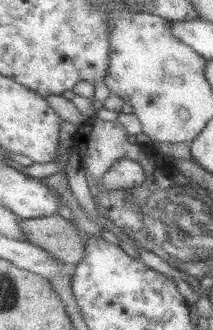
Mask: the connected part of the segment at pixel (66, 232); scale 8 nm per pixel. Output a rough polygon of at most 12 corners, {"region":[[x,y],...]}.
{"region":[[64,170],[43,183],[72,207],[60,214],[22,219],[25,240],[58,262],[77,265],[87,240],[101,238],[67,185]]}

